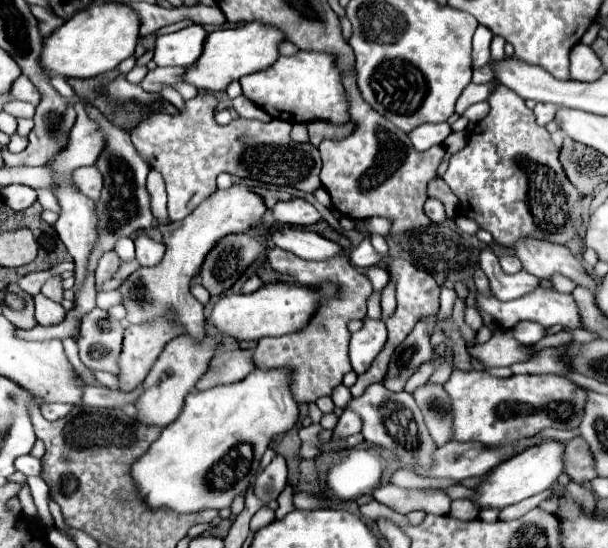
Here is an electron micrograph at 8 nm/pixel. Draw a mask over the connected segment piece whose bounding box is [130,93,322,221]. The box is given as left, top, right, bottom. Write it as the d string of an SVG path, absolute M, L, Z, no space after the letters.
M198 93L194 99L184 103L180 113L152 113L130 131L132 143L140 157L150 165L150 169L156 169L164 177L170 221L182 221L204 199L208 199L216 189L218 173L294 187L306 193L314 193L314 189L322 185L318 179L322 165L318 149L312 143L292 141L290 123L280 119L272 119L270 123L234 119L228 125L218 125L214 121L217 104L212 93Z

